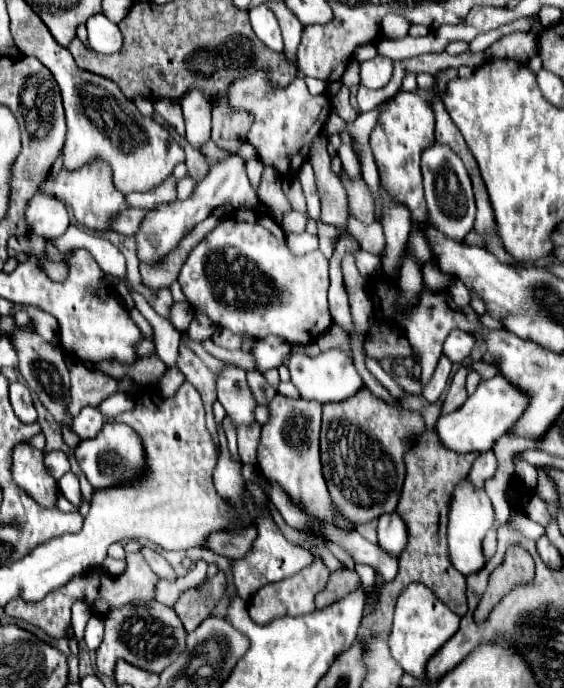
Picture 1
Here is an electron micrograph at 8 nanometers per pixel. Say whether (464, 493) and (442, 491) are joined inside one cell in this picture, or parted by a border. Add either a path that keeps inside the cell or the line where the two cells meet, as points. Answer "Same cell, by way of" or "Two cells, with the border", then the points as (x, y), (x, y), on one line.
Two cells, with the border (462, 573), (454, 568), (449, 557), (447, 527), (449, 507), (454, 488), (462, 480), (467, 479)

